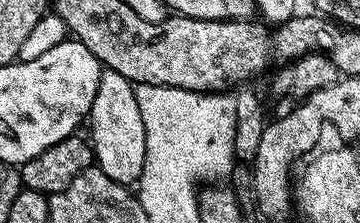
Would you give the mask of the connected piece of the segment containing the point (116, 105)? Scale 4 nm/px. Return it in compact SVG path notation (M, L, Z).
M104 69L100 73L97 96L91 105L90 122L89 145L97 169L122 186L130 187L138 183L145 168L145 124L141 124L141 108L137 108L135 86L121 76L121 72Z

